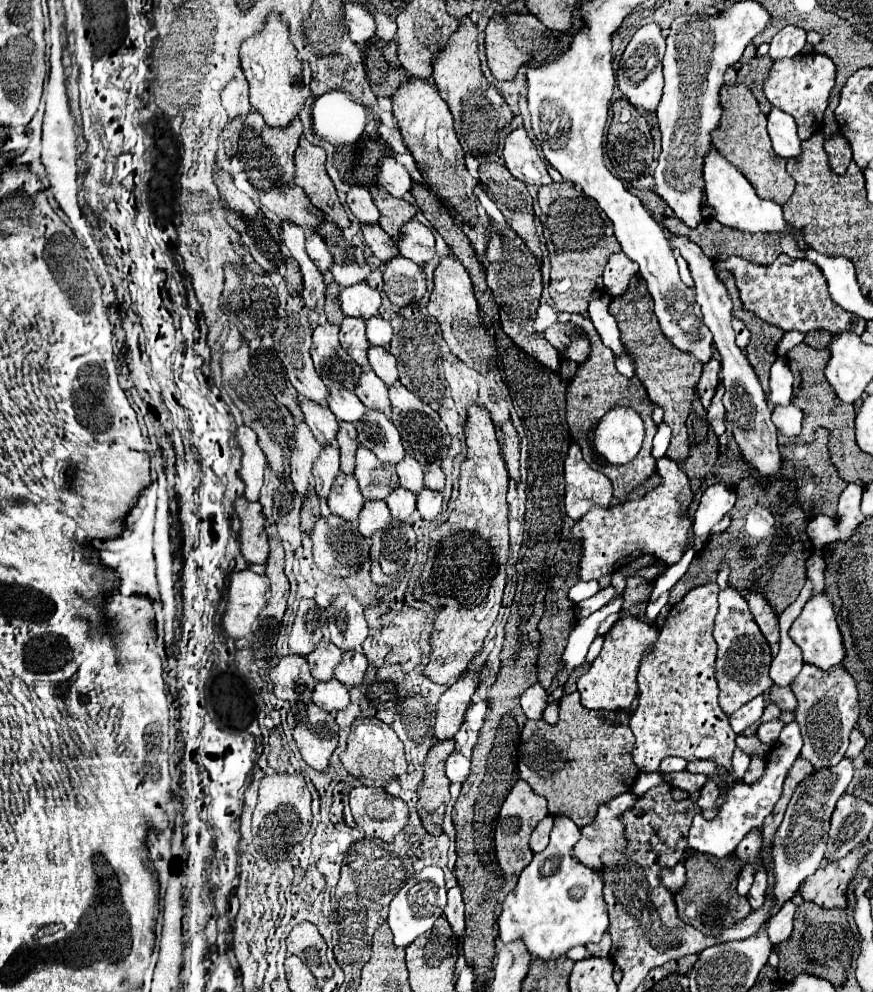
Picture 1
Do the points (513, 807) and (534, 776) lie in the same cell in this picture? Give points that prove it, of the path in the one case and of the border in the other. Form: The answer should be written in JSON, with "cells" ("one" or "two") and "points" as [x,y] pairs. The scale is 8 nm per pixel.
{"cells":"two","points":[[519,779],[526,781],[534,793],[546,799],[549,814]]}

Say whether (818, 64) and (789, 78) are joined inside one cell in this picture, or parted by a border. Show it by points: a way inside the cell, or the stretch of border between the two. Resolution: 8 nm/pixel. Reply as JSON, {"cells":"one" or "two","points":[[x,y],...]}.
{"cells":"one","points":[[792,80]]}

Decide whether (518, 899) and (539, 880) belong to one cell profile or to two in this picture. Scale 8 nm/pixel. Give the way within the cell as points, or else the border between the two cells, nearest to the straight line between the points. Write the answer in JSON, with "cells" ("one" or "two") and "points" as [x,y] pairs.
{"cells":"one","points":[[529,889]]}

